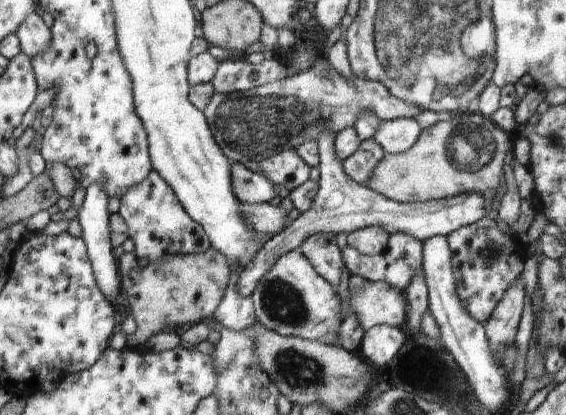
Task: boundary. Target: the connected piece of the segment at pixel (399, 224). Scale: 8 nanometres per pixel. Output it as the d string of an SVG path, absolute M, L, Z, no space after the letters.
M325 129L318 136L319 160L321 172L319 179L319 192L311 209L299 215L295 221L289 223L280 233L265 238L258 255L254 261L245 266L237 284L237 290L242 297L254 294L255 287L261 279L274 267L283 255L298 250L311 235L331 233L351 234L353 231L367 228L368 226L383 227L391 235L393 233L407 233L423 243L434 236L447 237L454 234L461 227L479 222L491 209L492 201L480 194L462 194L453 198L430 200L427 202L395 202L386 199L377 191L357 184L345 174L342 160L335 152L336 134Z

